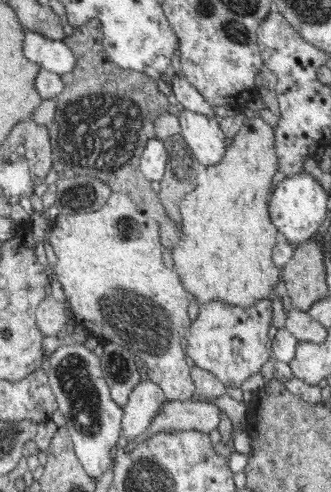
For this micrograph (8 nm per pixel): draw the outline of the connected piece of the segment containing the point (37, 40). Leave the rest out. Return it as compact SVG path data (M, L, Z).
M24 29L24 56L59 76L70 74L76 67L76 58L72 50L61 40L44 37L41 33Z

